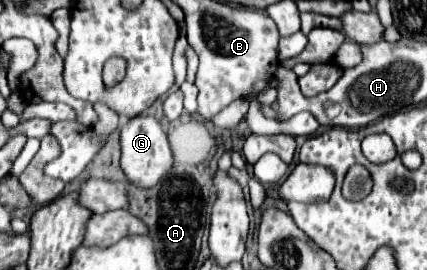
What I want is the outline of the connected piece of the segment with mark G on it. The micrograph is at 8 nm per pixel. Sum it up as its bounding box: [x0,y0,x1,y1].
[119,115,173,187]

